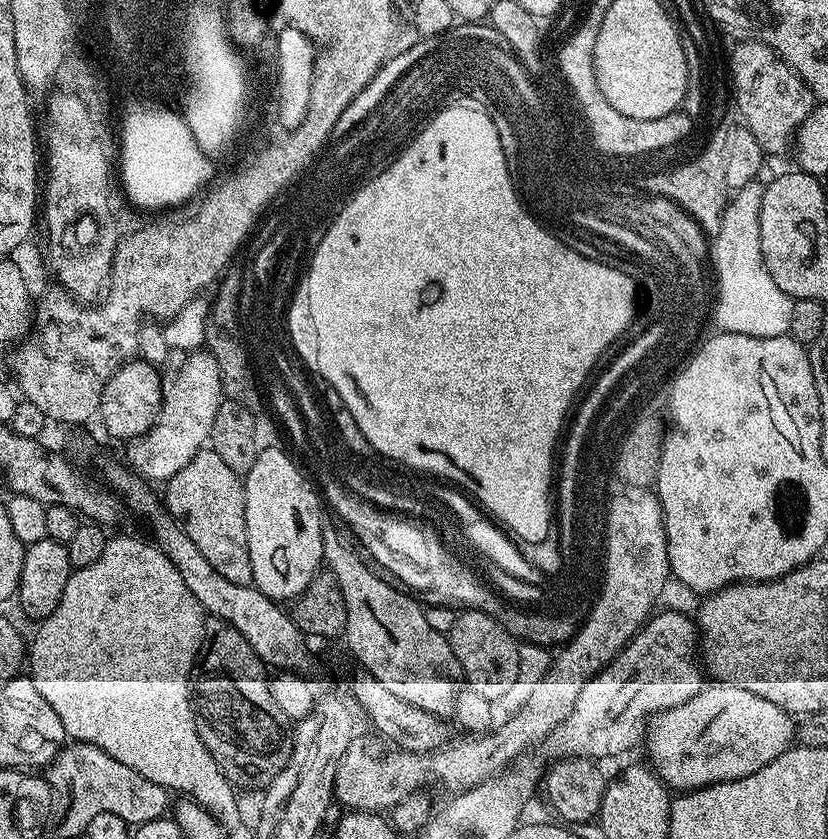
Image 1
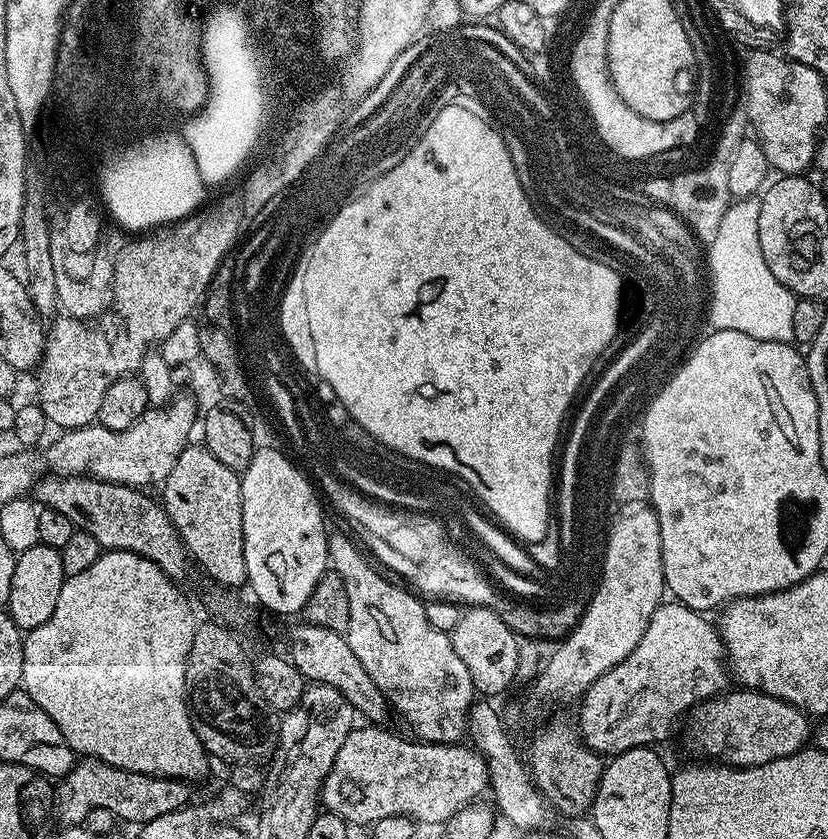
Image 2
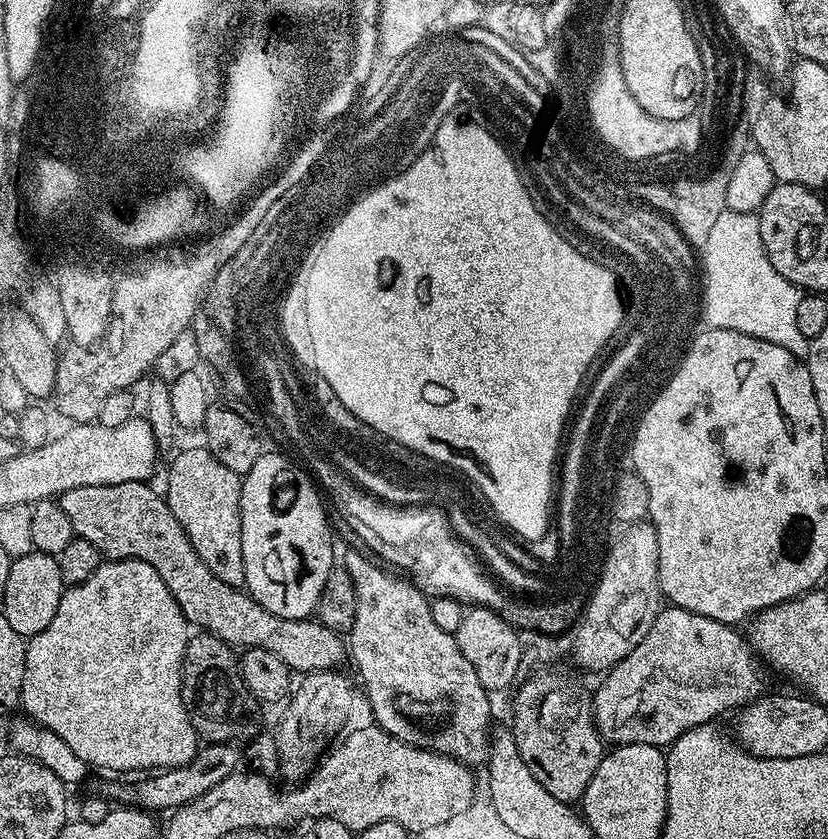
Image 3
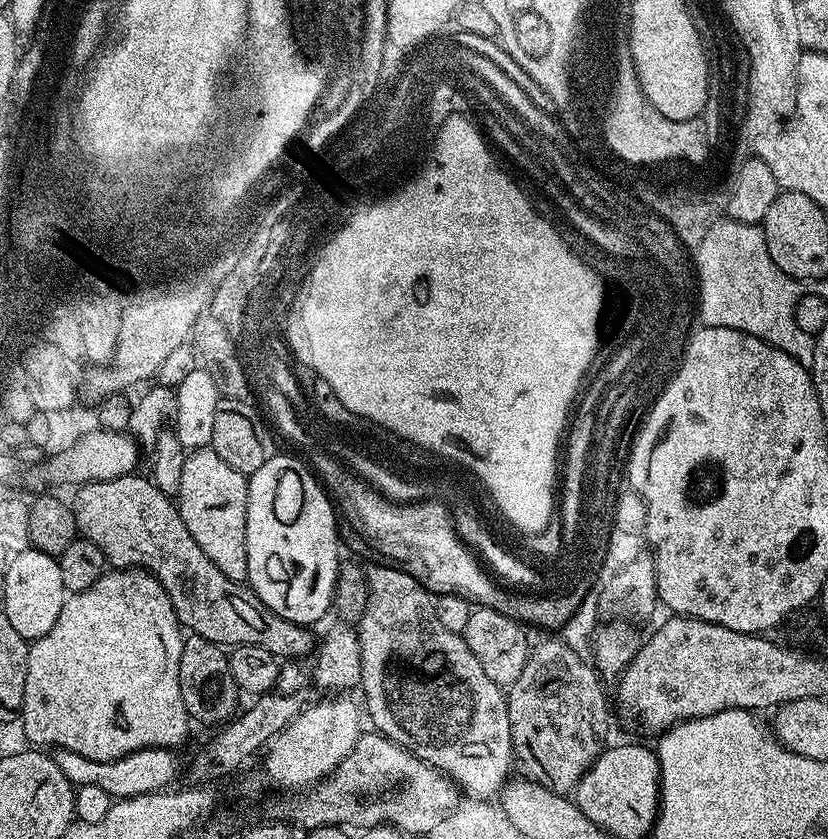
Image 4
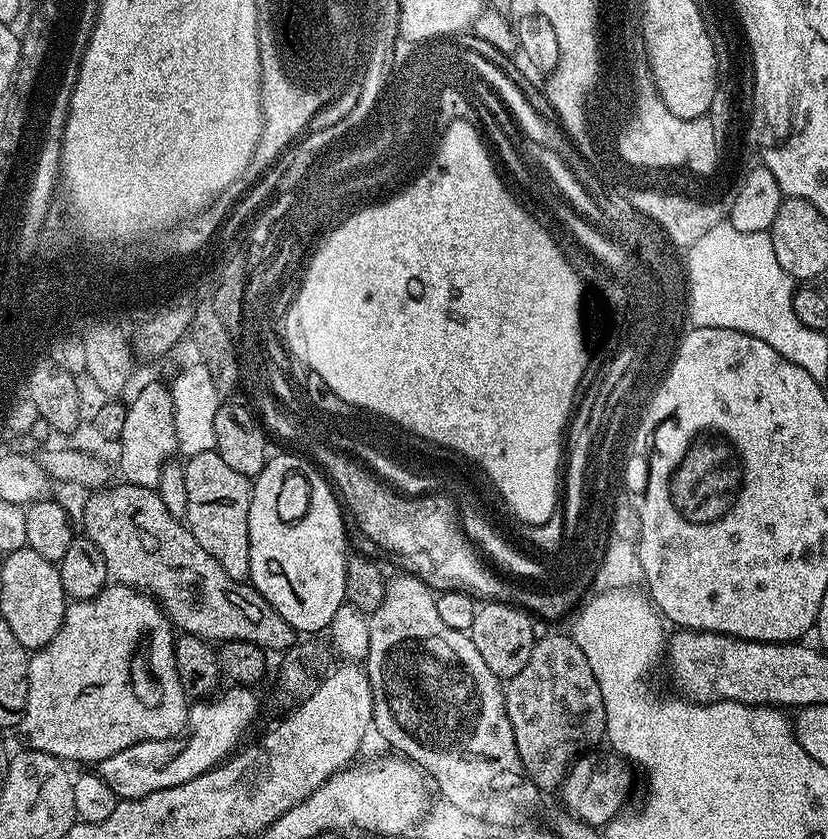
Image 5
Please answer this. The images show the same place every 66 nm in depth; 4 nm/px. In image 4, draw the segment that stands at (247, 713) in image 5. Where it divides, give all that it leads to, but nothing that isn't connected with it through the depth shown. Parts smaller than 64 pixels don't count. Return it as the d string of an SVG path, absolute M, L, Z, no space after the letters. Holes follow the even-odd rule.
M65 748L55 749L54 759L58 770L66 774L66 778L74 786L98 786L106 790L113 798L129 800L132 796L141 796L147 792L159 792L167 789L176 775L181 775L182 764L171 748L143 748L134 754L128 754L121 760L98 762L90 758L82 758L82 754L74 754Z

